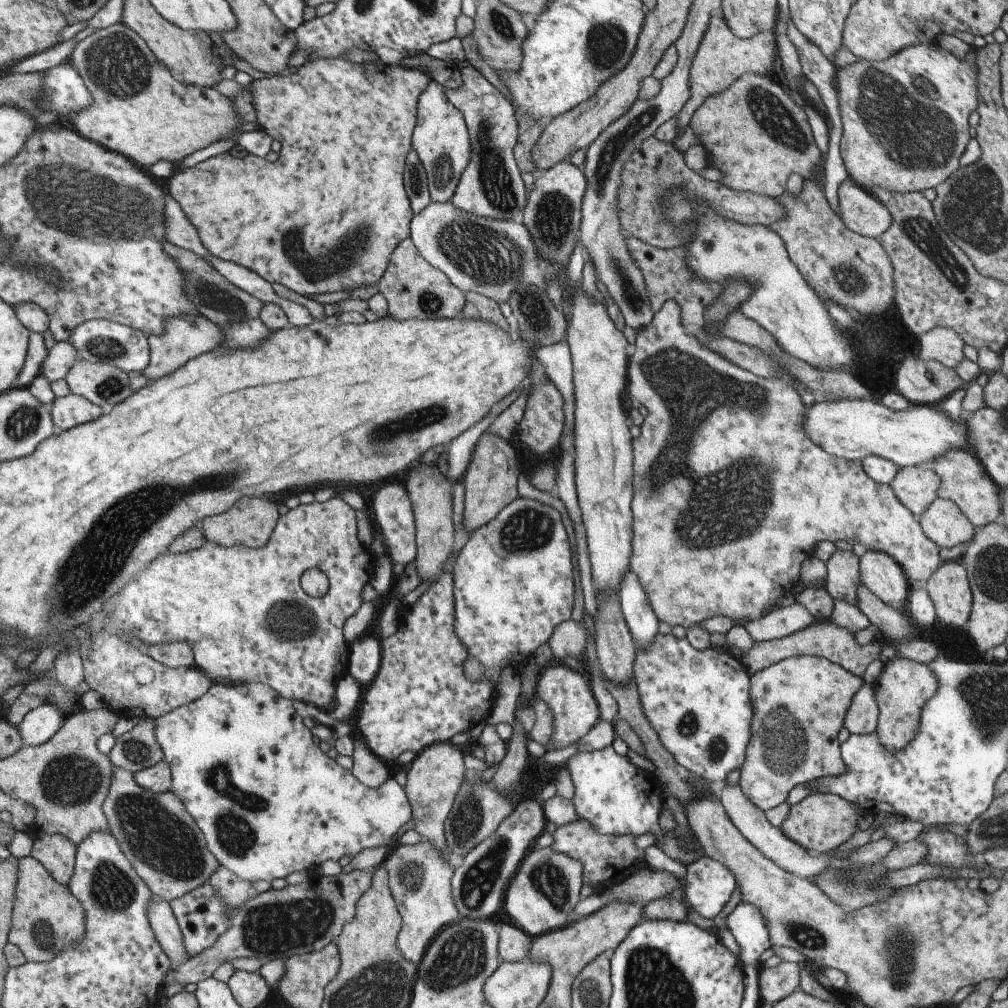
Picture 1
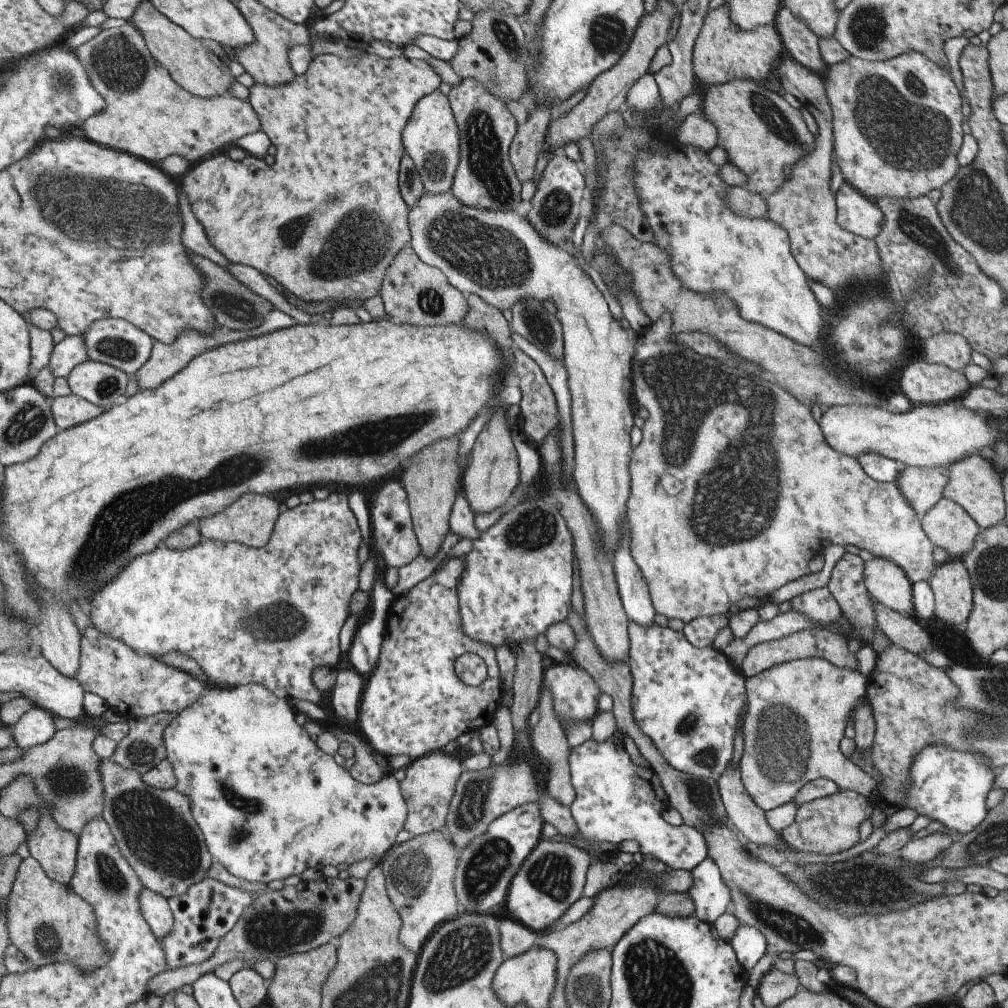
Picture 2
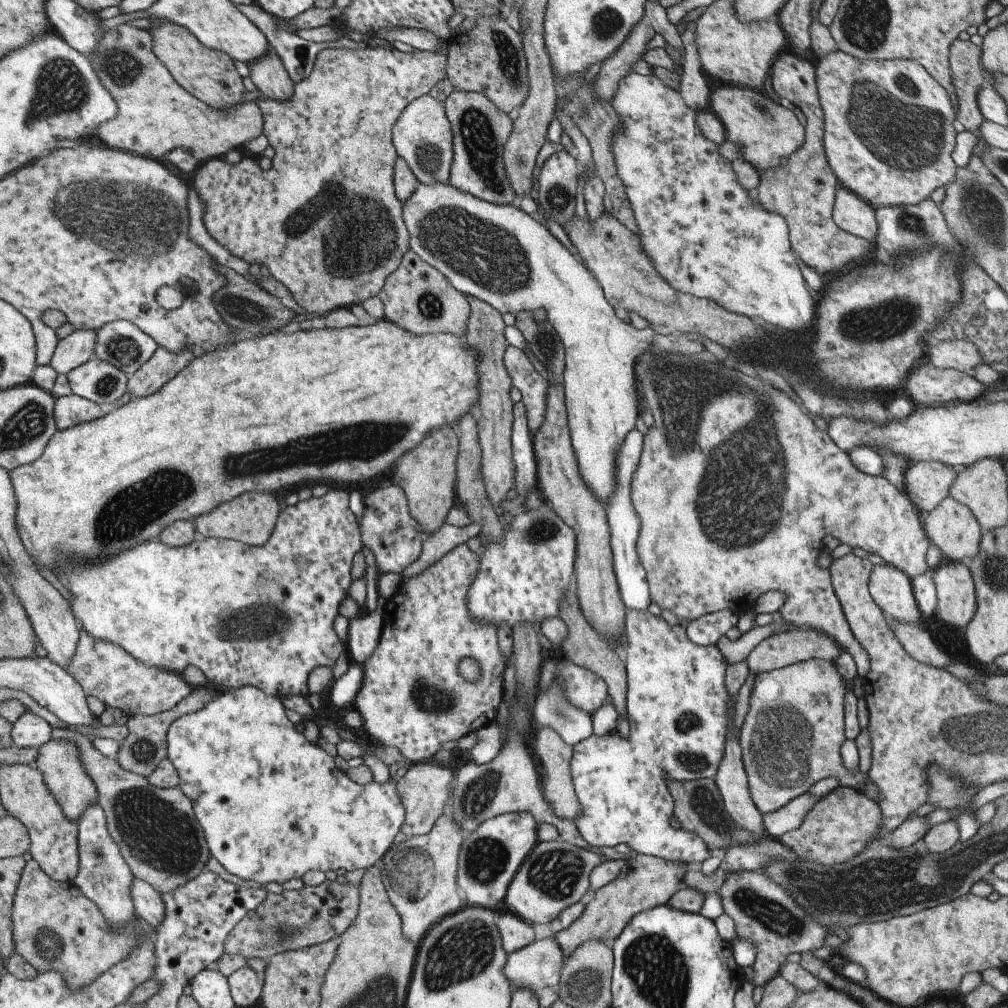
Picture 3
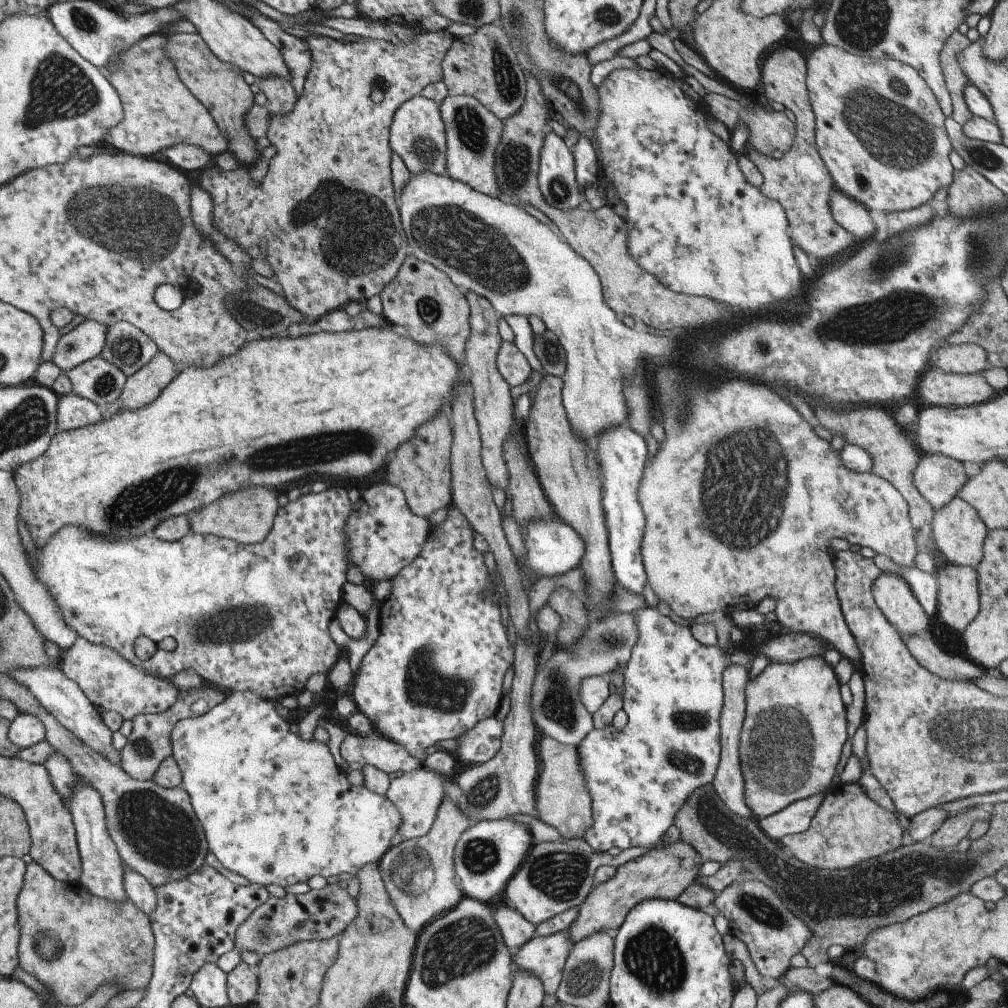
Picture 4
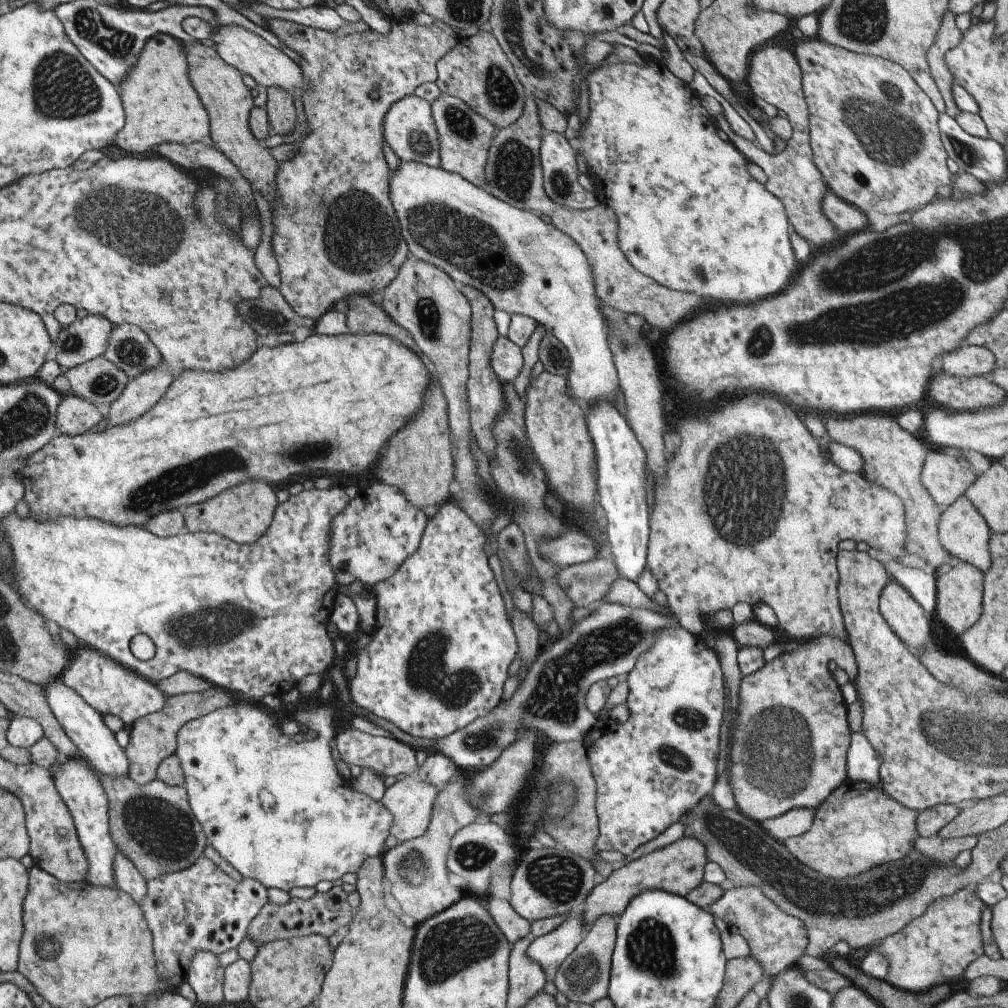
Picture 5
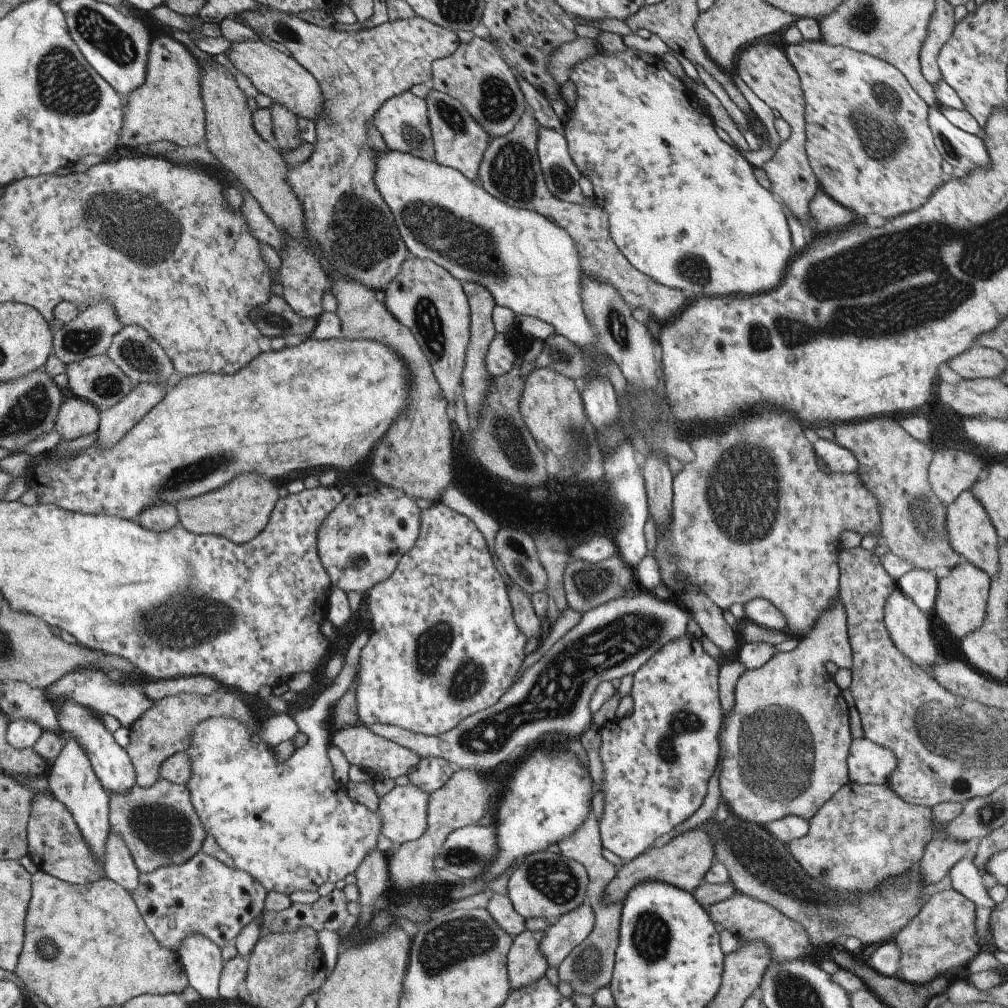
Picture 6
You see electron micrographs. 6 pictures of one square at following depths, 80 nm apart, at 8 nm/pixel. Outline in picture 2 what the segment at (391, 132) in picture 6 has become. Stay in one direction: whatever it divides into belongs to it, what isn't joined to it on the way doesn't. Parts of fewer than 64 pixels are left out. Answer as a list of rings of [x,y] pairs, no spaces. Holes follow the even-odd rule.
[[[435,90],[415,102],[407,117],[407,122],[400,132],[400,140],[404,154],[412,160],[419,175],[424,192],[437,194],[449,191],[459,160],[460,140],[458,128],[446,96]]]

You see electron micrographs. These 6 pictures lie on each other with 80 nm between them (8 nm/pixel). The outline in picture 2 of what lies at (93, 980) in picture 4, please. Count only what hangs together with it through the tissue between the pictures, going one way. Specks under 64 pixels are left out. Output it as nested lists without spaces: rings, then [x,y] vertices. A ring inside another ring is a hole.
[[[31,855],[19,863],[5,917],[9,943],[31,962],[33,968],[71,963],[87,973],[108,960],[96,935],[96,918],[90,904],[77,896],[68,884],[47,878]]]

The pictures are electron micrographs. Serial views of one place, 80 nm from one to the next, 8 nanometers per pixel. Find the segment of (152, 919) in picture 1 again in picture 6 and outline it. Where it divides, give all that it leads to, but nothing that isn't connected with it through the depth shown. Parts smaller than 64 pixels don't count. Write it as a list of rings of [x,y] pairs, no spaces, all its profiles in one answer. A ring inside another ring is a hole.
[[[110,828],[104,844],[104,863],[102,864],[105,878],[131,892],[137,884],[139,871],[134,865],[132,856],[122,838]]]

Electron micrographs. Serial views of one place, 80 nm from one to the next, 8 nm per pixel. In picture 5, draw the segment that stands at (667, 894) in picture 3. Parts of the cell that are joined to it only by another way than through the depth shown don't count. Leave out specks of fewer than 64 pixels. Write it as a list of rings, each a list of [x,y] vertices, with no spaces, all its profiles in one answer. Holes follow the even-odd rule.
[[[684,835],[671,844],[616,866],[607,878],[599,879],[588,894],[583,908],[579,910],[582,923],[589,927],[593,920],[602,914],[617,918],[632,896],[647,889],[663,889],[685,897],[702,881],[707,863],[704,844],[691,835]]]

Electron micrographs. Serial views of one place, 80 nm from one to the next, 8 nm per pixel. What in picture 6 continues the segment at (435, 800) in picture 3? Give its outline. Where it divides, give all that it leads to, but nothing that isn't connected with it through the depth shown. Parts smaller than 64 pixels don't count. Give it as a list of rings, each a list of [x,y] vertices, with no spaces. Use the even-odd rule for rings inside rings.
[[[417,785],[394,786],[378,801],[380,833],[396,847],[419,838],[426,827],[428,794]]]

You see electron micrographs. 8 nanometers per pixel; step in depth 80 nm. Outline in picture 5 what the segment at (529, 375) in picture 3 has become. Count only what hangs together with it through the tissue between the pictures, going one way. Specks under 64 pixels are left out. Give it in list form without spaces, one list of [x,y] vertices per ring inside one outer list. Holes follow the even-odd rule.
[[[498,336],[492,346],[490,365],[500,382],[512,381],[517,376],[523,360],[520,348],[506,336]]]

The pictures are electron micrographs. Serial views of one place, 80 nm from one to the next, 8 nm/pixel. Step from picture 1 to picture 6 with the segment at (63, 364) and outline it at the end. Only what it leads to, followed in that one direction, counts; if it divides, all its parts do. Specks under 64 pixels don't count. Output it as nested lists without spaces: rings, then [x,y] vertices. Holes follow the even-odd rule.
[[[101,301],[86,307],[83,312],[69,322],[63,323],[61,328],[52,332],[52,352],[64,365],[79,362],[82,358],[105,354],[111,344],[113,335],[124,326],[113,312],[111,304]]]

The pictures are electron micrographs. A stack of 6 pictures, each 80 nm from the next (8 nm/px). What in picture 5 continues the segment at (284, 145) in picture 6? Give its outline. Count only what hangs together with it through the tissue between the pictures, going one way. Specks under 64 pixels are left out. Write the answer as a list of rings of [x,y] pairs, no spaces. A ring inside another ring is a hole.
[[[269,87],[266,91],[266,110],[271,133],[288,136],[295,132],[295,109],[292,98],[278,88]]]

